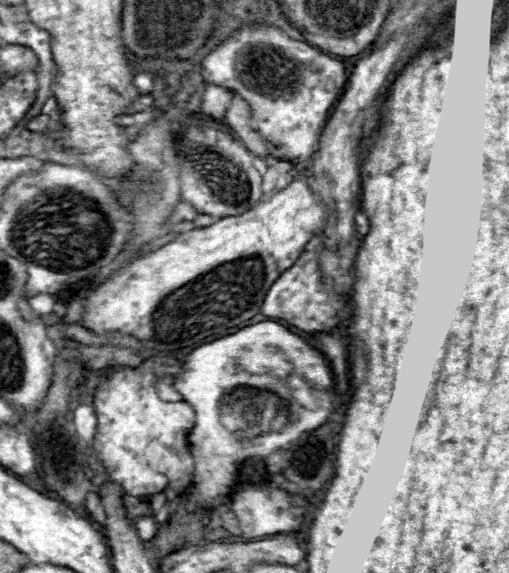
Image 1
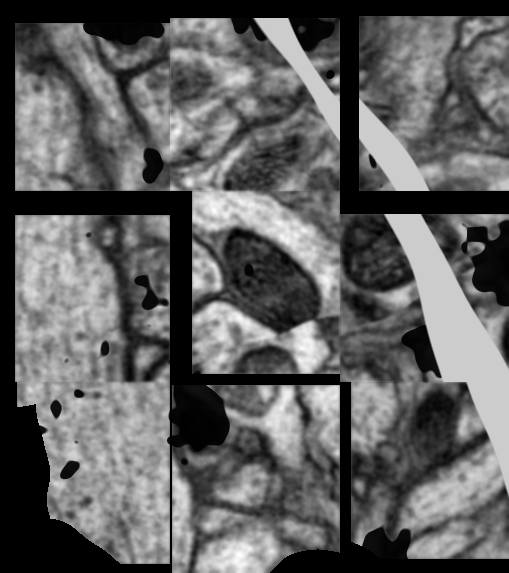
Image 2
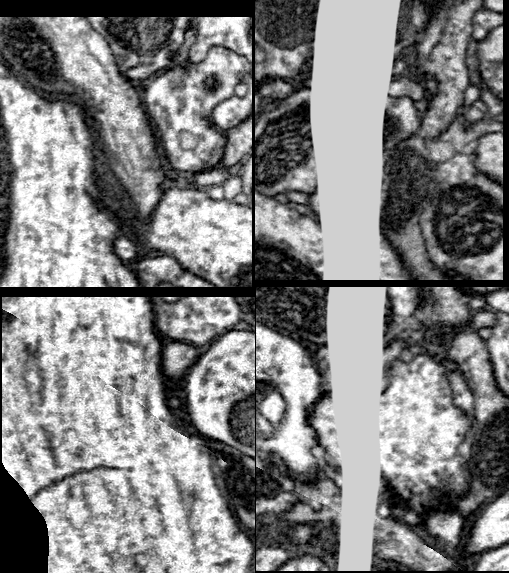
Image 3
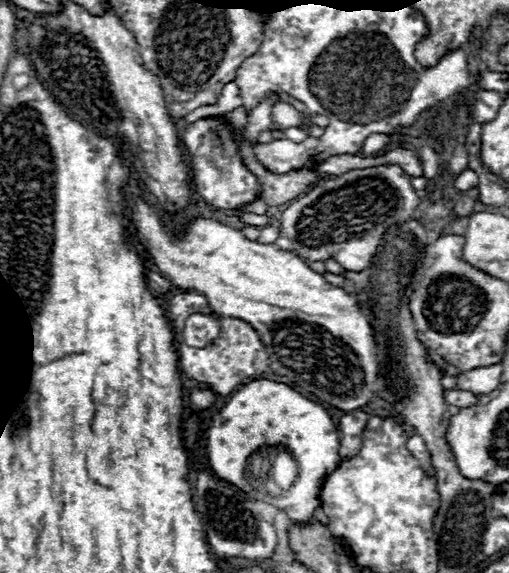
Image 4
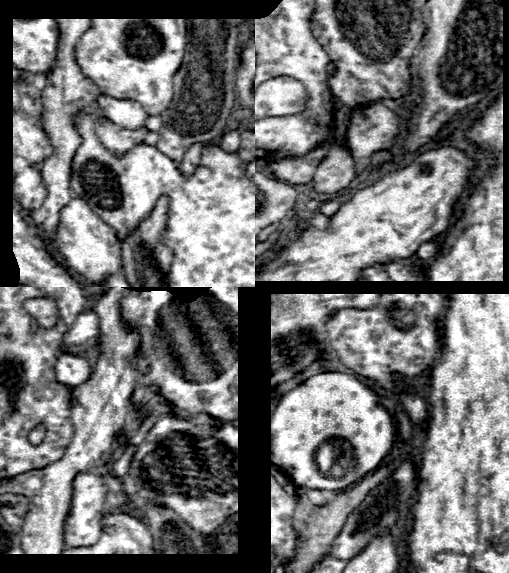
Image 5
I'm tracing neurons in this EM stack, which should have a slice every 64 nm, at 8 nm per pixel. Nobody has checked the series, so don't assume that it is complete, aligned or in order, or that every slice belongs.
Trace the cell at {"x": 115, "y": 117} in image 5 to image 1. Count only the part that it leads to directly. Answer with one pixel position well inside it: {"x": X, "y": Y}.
{"x": 41, "y": 304}

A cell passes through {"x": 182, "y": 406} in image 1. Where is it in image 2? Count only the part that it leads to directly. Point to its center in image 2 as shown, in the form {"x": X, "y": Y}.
{"x": 362, "y": 403}

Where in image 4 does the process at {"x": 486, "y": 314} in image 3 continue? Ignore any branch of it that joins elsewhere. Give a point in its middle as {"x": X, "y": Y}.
{"x": 465, "y": 400}

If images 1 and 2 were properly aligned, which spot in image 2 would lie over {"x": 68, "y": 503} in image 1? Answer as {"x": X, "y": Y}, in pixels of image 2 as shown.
{"x": 426, "y": 467}

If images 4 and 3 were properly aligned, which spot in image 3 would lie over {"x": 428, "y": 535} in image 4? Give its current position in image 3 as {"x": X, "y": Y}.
{"x": 464, "y": 461}

